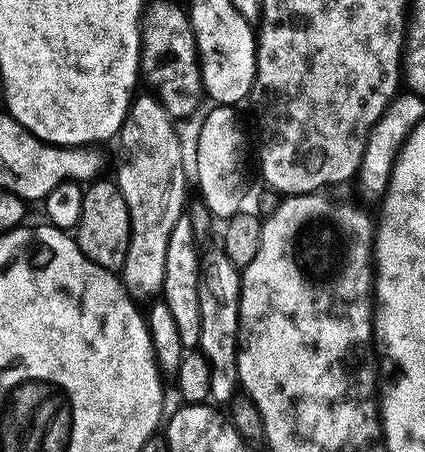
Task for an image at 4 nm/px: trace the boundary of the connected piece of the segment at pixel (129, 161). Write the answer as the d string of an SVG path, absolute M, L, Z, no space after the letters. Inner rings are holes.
M138 95L129 105L129 114L119 133L125 161L115 175L116 184L127 202L131 222L127 258L119 275L129 296L137 302L152 301L160 293L163 265L167 258L167 241L171 239L171 230L175 230L175 222L183 219L187 208L185 152L173 129L175 121L156 96L144 95Z

